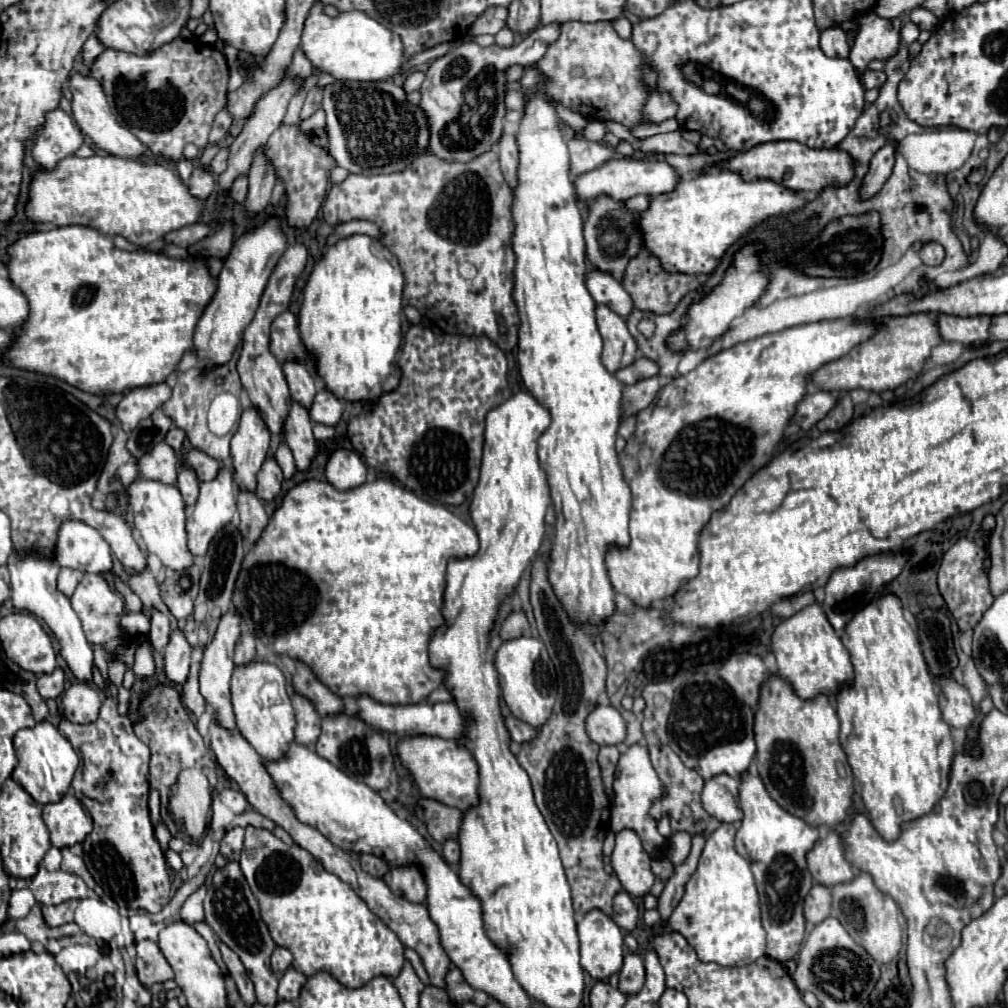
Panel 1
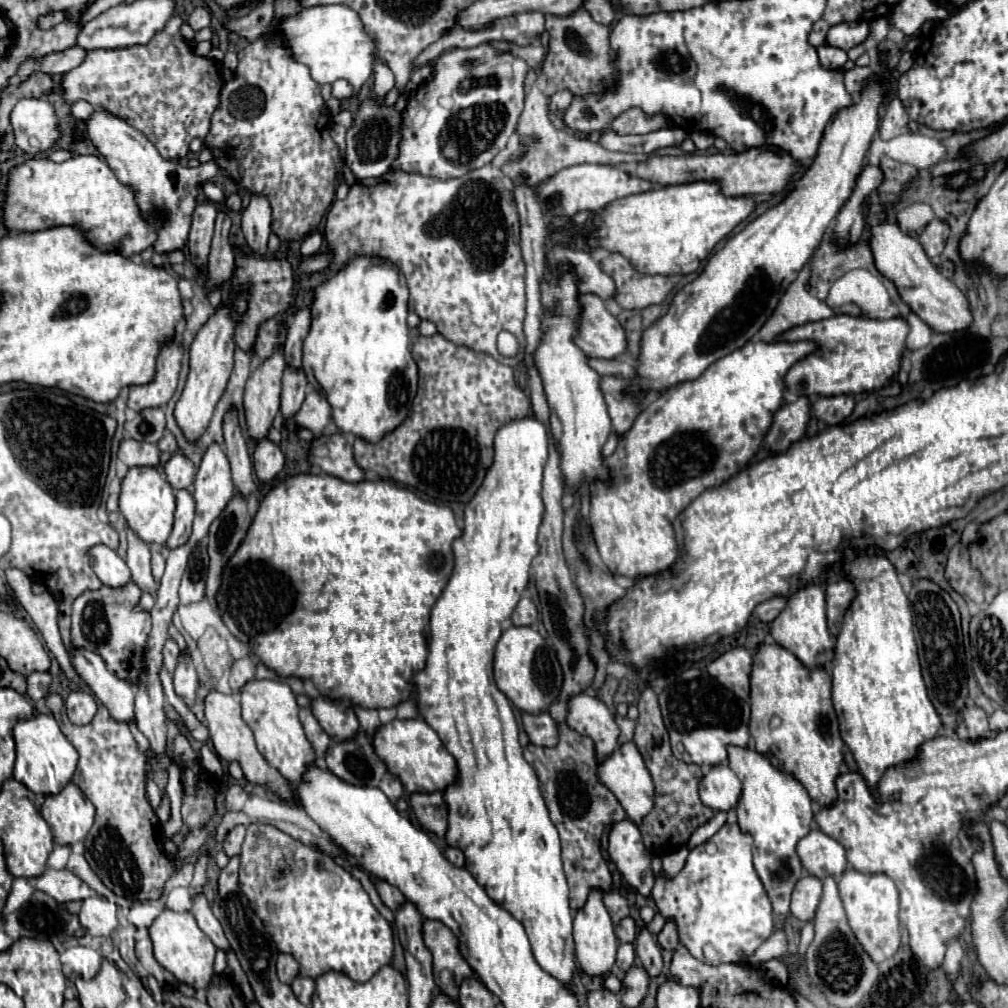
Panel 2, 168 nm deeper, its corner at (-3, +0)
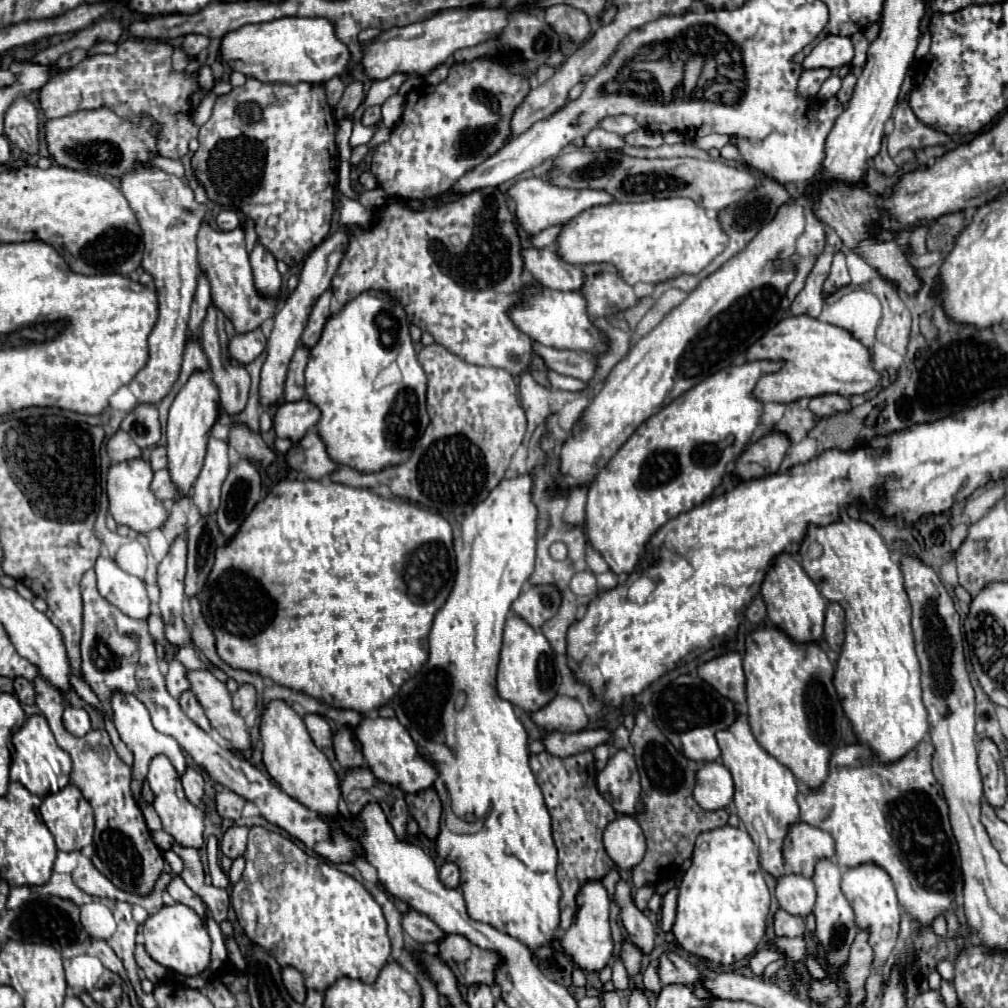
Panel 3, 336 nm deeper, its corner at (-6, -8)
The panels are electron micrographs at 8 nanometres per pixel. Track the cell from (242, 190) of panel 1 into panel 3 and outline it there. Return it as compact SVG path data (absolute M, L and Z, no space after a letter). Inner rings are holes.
M223 209L223 211L217 215L217 225L219 225L221 231L233 231L233 229L239 227L239 223L241 223L241 221L239 221L239 217L237 217L235 211Z

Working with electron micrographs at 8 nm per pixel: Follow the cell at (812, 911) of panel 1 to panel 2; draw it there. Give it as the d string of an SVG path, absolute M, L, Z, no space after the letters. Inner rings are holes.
M806 875L796 883L790 911L800 921L812 921L820 899L822 899L822 881L812 875Z

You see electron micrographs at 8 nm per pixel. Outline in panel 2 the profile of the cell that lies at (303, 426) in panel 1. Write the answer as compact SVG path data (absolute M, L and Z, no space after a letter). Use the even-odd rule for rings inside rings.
M290 367L284 369L284 377L282 377L282 395L280 395L280 413L286 421L286 417L294 417L294 413L298 413L298 409L302 407L304 395L306 395L306 377L302 375L302 371L294 371Z

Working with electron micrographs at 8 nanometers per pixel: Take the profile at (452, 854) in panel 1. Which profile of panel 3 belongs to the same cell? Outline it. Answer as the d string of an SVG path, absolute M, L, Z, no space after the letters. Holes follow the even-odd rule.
M445 863L439 871L439 879L445 887L457 889L459 887L459 867L455 863Z

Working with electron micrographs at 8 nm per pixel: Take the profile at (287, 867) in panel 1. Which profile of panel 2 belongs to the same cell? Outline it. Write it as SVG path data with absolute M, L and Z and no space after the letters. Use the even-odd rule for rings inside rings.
M252 823L248 825L240 859L242 891L274 939L278 951L294 955L294 959L300 963L300 975L316 979L322 973L340 971L352 981L366 983L380 967L392 963L394 933L390 923L376 911L360 881L354 879L346 869L338 867L332 857L302 845L272 825Z

